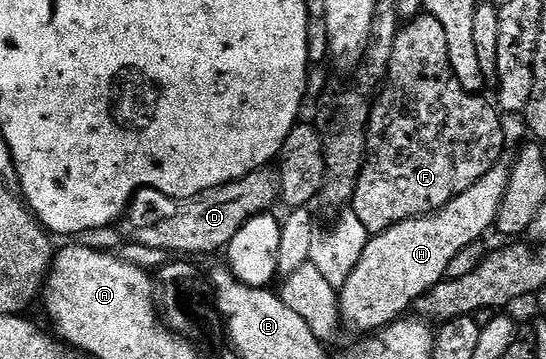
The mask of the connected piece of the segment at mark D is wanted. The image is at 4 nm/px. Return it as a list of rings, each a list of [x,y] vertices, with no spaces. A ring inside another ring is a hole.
[[[269,170],[248,172],[243,178],[229,180],[186,200],[172,200],[154,188],[138,188],[127,208],[127,236],[134,244],[155,246],[155,250],[170,254],[178,252],[181,258],[197,258],[193,256],[204,252],[220,253],[244,223],[255,215],[268,213],[278,200],[277,178]]]

